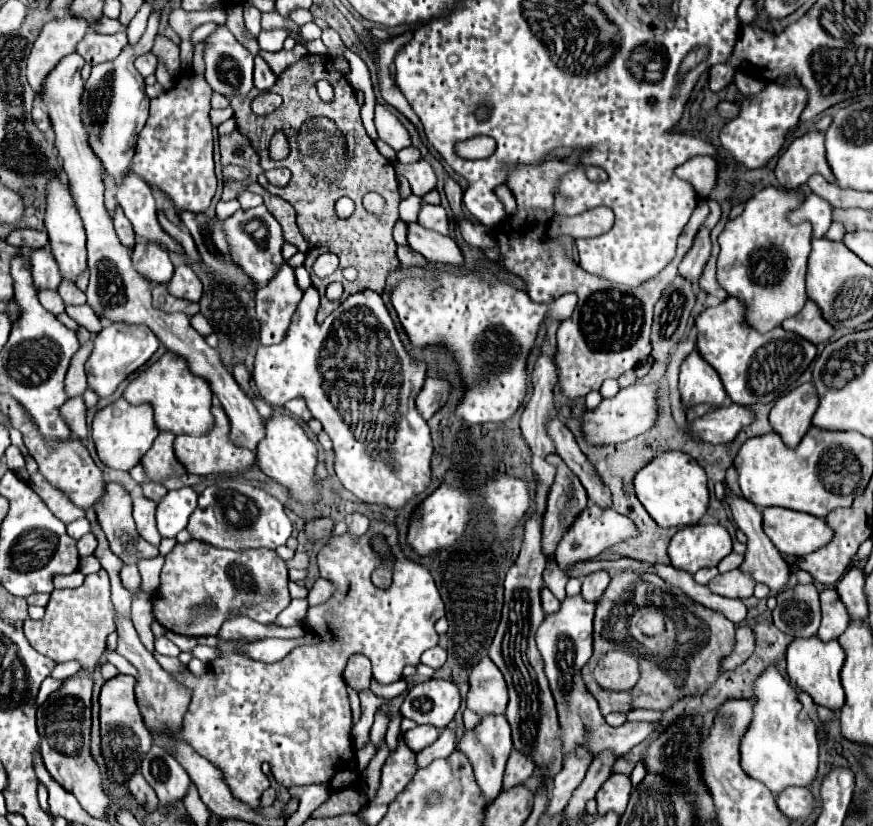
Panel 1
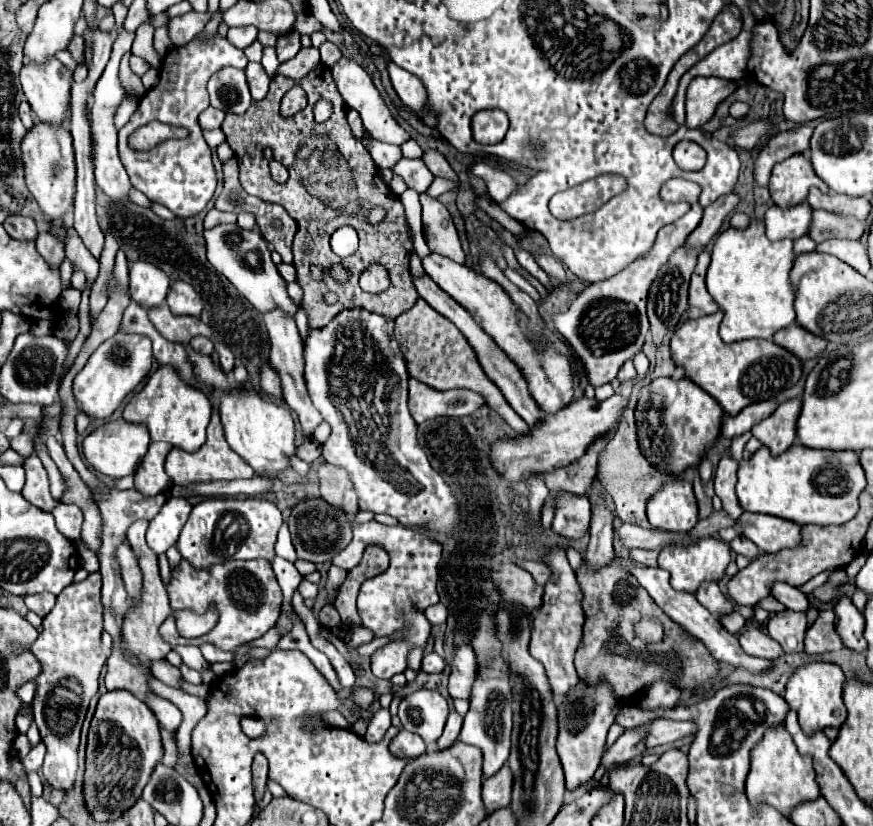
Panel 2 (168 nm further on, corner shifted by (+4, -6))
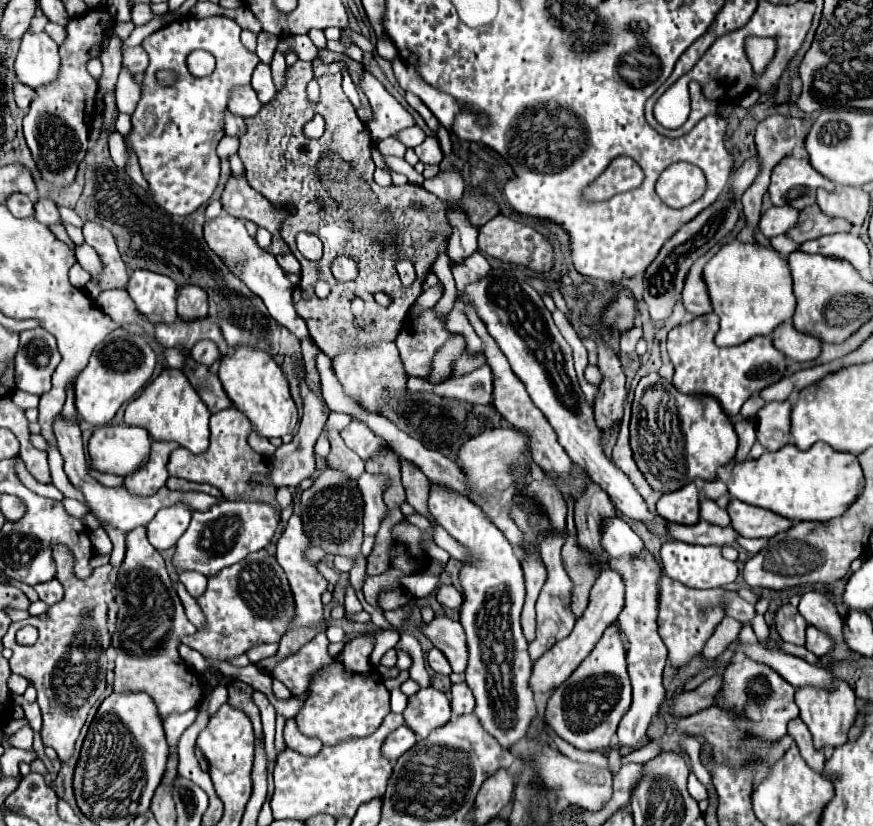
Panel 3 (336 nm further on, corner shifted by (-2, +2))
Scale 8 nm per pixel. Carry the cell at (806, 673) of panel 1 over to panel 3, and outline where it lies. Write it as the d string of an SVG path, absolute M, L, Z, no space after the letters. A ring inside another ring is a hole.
M833 679L833 689L819 689L819 687L799 687L795 693L795 703L801 711L801 719L805 721L805 725L809 727L811 735L813 735L813 743L815 747L837 747L843 745L847 741L847 731L853 725L855 717L857 717L857 699L855 699L855 691L851 689L851 685L843 679Z

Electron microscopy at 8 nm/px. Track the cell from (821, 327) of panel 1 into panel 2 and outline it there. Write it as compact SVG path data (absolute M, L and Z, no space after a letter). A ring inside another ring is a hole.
M793 323L793 325L789 325L789 327L781 329L781 331L777 331L775 337L773 337L773 341L779 347L787 349L789 353L793 353L801 361L809 361L809 359L821 355L825 351L825 347L827 347L825 339L811 335L809 331L805 331L797 323Z

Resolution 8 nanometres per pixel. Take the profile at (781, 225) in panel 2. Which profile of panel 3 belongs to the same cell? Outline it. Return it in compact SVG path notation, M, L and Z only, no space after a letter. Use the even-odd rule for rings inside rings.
M771 207L761 217L763 217L763 221L759 221L759 227L763 227L761 231L765 233L765 237L773 239L781 233L787 233L791 227L795 227L795 223L799 221L799 209L795 209L795 207Z

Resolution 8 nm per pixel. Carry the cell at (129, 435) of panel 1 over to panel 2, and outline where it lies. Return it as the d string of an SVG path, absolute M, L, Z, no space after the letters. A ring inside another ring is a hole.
M123 419L109 421L83 439L83 455L95 471L109 475L113 479L119 479L119 477L135 473L137 465L141 463L141 459L149 447L149 441L151 439L149 439L149 433L145 431L145 425L125 423Z

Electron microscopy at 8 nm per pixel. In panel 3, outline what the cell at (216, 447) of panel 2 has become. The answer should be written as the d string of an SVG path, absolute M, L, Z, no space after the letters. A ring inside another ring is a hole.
M227 407L219 413L211 415L211 445L205 453L191 453L183 447L177 447L171 453L171 459L167 463L169 475L173 477L183 477L187 481L195 483L209 483L217 489L221 489L225 499L243 499L243 501L267 501L267 495L271 493L271 503L275 503L275 489L265 489L261 485L251 485L251 475L253 473L265 473L267 463L265 459L255 453L247 439L251 435L251 423L245 415L241 415L235 407Z

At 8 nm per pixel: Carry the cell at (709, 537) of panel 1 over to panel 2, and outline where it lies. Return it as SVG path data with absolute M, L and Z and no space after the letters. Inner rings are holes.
M705 537L705 539L699 539L695 545L689 545L689 547L681 547L681 545L663 547L659 553L659 567L671 573L673 589L685 591L685 593L695 593L701 587L701 583L721 581L725 577L725 569L731 561L729 553L731 551L729 551L727 543L723 543L715 537Z

